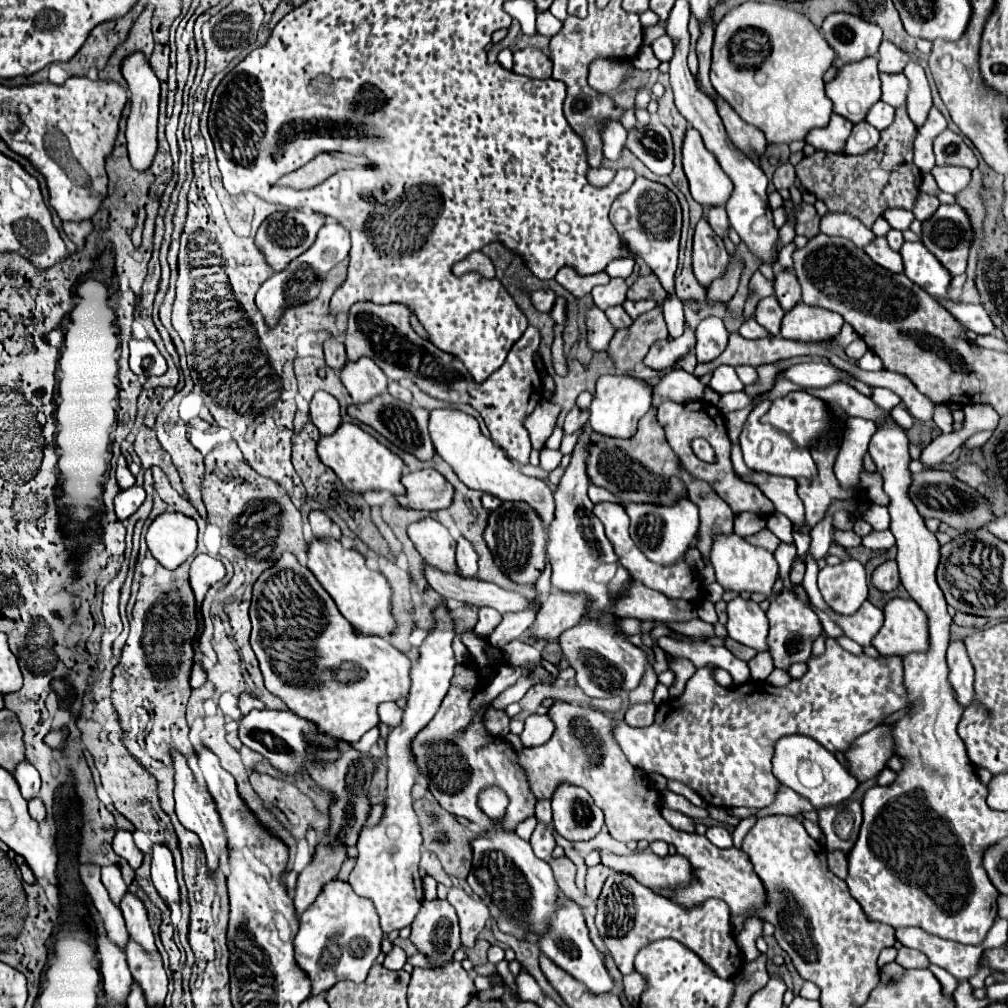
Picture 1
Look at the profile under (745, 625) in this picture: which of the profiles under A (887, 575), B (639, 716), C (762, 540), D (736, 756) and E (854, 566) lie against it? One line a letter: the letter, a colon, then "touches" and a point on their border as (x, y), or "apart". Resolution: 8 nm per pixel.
A: apart
B: apart
C: apart
D: apart
E: apart

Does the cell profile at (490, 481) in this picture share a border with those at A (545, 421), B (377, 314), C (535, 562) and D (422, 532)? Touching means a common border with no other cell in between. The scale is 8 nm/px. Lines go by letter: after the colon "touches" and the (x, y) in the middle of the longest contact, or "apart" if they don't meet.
A: apart
B: touches (503, 449)
C: touches (531, 507)
D: apart

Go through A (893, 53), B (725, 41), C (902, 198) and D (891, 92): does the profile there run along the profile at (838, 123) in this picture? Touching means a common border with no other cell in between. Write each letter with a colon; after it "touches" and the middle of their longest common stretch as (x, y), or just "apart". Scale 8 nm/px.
A: apart
B: touches (819, 127)
C: touches (830, 152)
D: apart

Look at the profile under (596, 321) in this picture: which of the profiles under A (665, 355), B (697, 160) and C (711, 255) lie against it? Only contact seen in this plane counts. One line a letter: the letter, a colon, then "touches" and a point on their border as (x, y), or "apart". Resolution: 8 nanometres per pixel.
A: apart
B: apart
C: apart

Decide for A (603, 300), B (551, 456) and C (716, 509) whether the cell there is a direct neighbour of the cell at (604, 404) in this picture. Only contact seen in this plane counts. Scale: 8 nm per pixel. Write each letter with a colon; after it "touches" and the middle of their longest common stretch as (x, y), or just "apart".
A: apart
B: apart
C: touches (626, 437)

